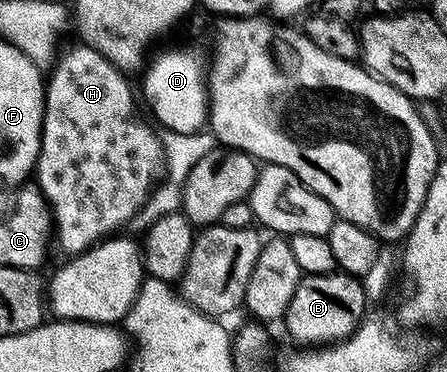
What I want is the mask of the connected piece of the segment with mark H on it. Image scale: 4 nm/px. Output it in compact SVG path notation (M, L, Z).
M79 44L72 46L68 51L61 53L55 59L51 67L52 75L49 73L44 87L44 123L42 124L42 136L40 137L40 155L36 161L34 171L35 185L39 186L41 195L50 211L50 222L54 227L54 238L60 245L60 250L64 256L75 256L81 254L84 250L89 250L97 242L109 237L119 228L123 222L132 222L138 213L148 201L158 179L162 174L162 167L165 165L164 148L161 135L156 135L146 123L140 118L132 118L132 86L128 83L129 75L123 70L119 70L102 52L98 52L93 46Z

